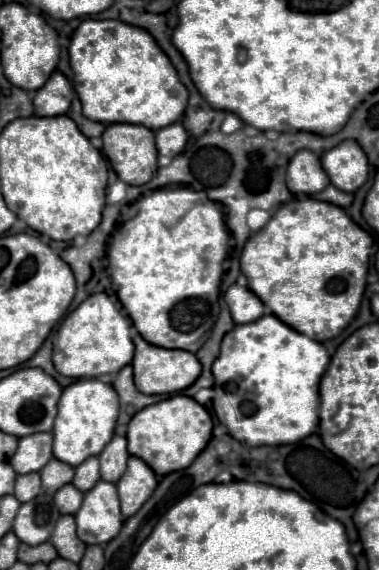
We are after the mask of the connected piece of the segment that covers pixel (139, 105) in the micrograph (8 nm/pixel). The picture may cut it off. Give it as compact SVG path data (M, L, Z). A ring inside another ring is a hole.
M84 19L74 31L68 53L74 71L72 85L88 119L100 123L136 123L152 131L180 121L188 103L188 91L168 55L146 29L116 19Z

